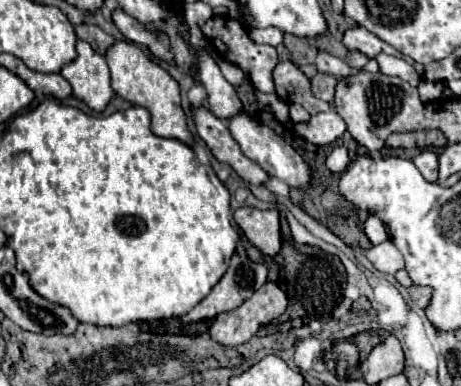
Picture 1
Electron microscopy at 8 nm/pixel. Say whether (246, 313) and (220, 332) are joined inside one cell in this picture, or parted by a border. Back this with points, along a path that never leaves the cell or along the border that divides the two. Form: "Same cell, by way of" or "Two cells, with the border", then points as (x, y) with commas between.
Same cell, by way of (231, 319)

